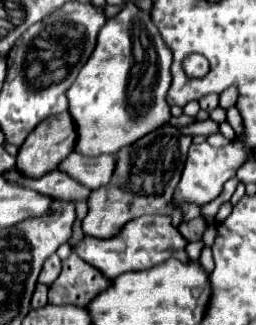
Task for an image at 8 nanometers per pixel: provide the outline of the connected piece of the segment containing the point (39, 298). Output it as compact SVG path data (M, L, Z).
M37 284L33 300L31 300L31 308L41 308L47 304L47 286L45 284Z

